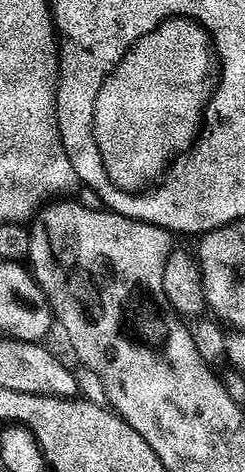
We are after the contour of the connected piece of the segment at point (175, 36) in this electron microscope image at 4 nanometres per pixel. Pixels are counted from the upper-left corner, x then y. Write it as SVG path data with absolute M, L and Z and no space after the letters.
M172 17L162 21L155 31L143 35L101 84L95 99L93 138L113 183L121 189L140 190L148 186L148 181L153 176L156 178L174 157L184 153L197 139L214 84L215 53L209 34L196 21Z

